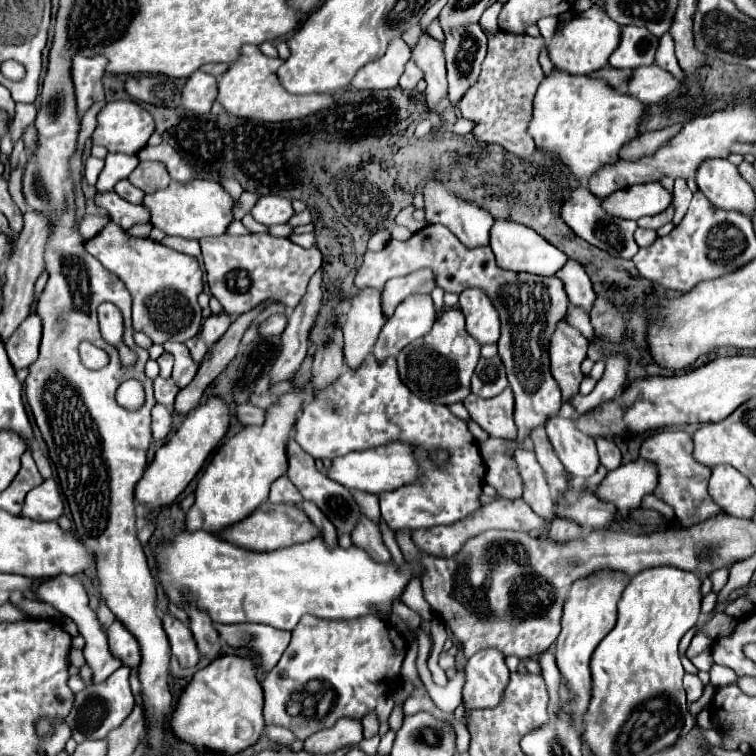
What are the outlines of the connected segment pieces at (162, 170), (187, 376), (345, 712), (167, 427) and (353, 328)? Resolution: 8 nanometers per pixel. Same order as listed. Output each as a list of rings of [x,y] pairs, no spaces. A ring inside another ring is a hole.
[[[140,161],[138,167],[130,173],[128,181],[134,187],[140,187],[144,193],[154,193],[160,189],[166,189],[166,185],[170,185],[170,175],[166,171],[166,167],[158,161]]]
[[[168,341],[168,343],[164,343],[164,349],[168,353],[172,353],[174,359],[176,359],[174,371],[172,371],[172,379],[176,381],[178,387],[186,387],[194,379],[198,365],[190,357],[190,353],[188,353],[188,349],[186,349],[184,343],[172,343],[172,341]]]
[[[304,615],[292,631],[292,641],[282,659],[262,683],[264,721],[286,727],[304,741],[342,717],[360,719],[376,707],[380,695],[392,693],[404,653],[402,633],[374,615],[362,619],[314,619]]]
[[[156,403],[152,409],[152,437],[154,441],[164,441],[172,431],[172,413]]]
[[[366,287],[366,291],[356,289],[350,303],[350,313],[342,325],[344,359],[350,369],[356,369],[376,343],[386,317],[382,311],[382,291],[374,291],[374,287]]]

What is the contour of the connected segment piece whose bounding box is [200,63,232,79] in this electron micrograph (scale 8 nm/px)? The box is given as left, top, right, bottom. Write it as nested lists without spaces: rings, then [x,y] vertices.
[[[208,63],[208,65],[202,65],[200,69],[206,71],[206,73],[210,73],[210,75],[214,75],[214,77],[218,79],[218,77],[224,75],[224,71],[230,69],[230,65],[232,65],[232,63]]]

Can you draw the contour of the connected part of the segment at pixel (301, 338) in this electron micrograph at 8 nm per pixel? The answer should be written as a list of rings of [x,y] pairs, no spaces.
[[[320,267],[320,271],[316,271],[312,275],[306,295],[288,315],[286,331],[282,331],[282,335],[280,335],[282,351],[270,371],[270,377],[272,377],[270,385],[276,381],[282,381],[282,379],[292,379],[292,375],[298,371],[298,367],[306,355],[306,349],[310,345],[308,335],[310,335],[310,329],[314,327],[318,311],[322,307],[322,273],[324,273],[324,267]]]

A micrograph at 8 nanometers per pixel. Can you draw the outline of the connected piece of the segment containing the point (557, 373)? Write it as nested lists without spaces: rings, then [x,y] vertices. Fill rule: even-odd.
[[[562,319],[550,337],[550,369],[552,377],[560,385],[564,403],[578,393],[580,381],[584,379],[580,365],[586,359],[586,349],[588,339]]]

